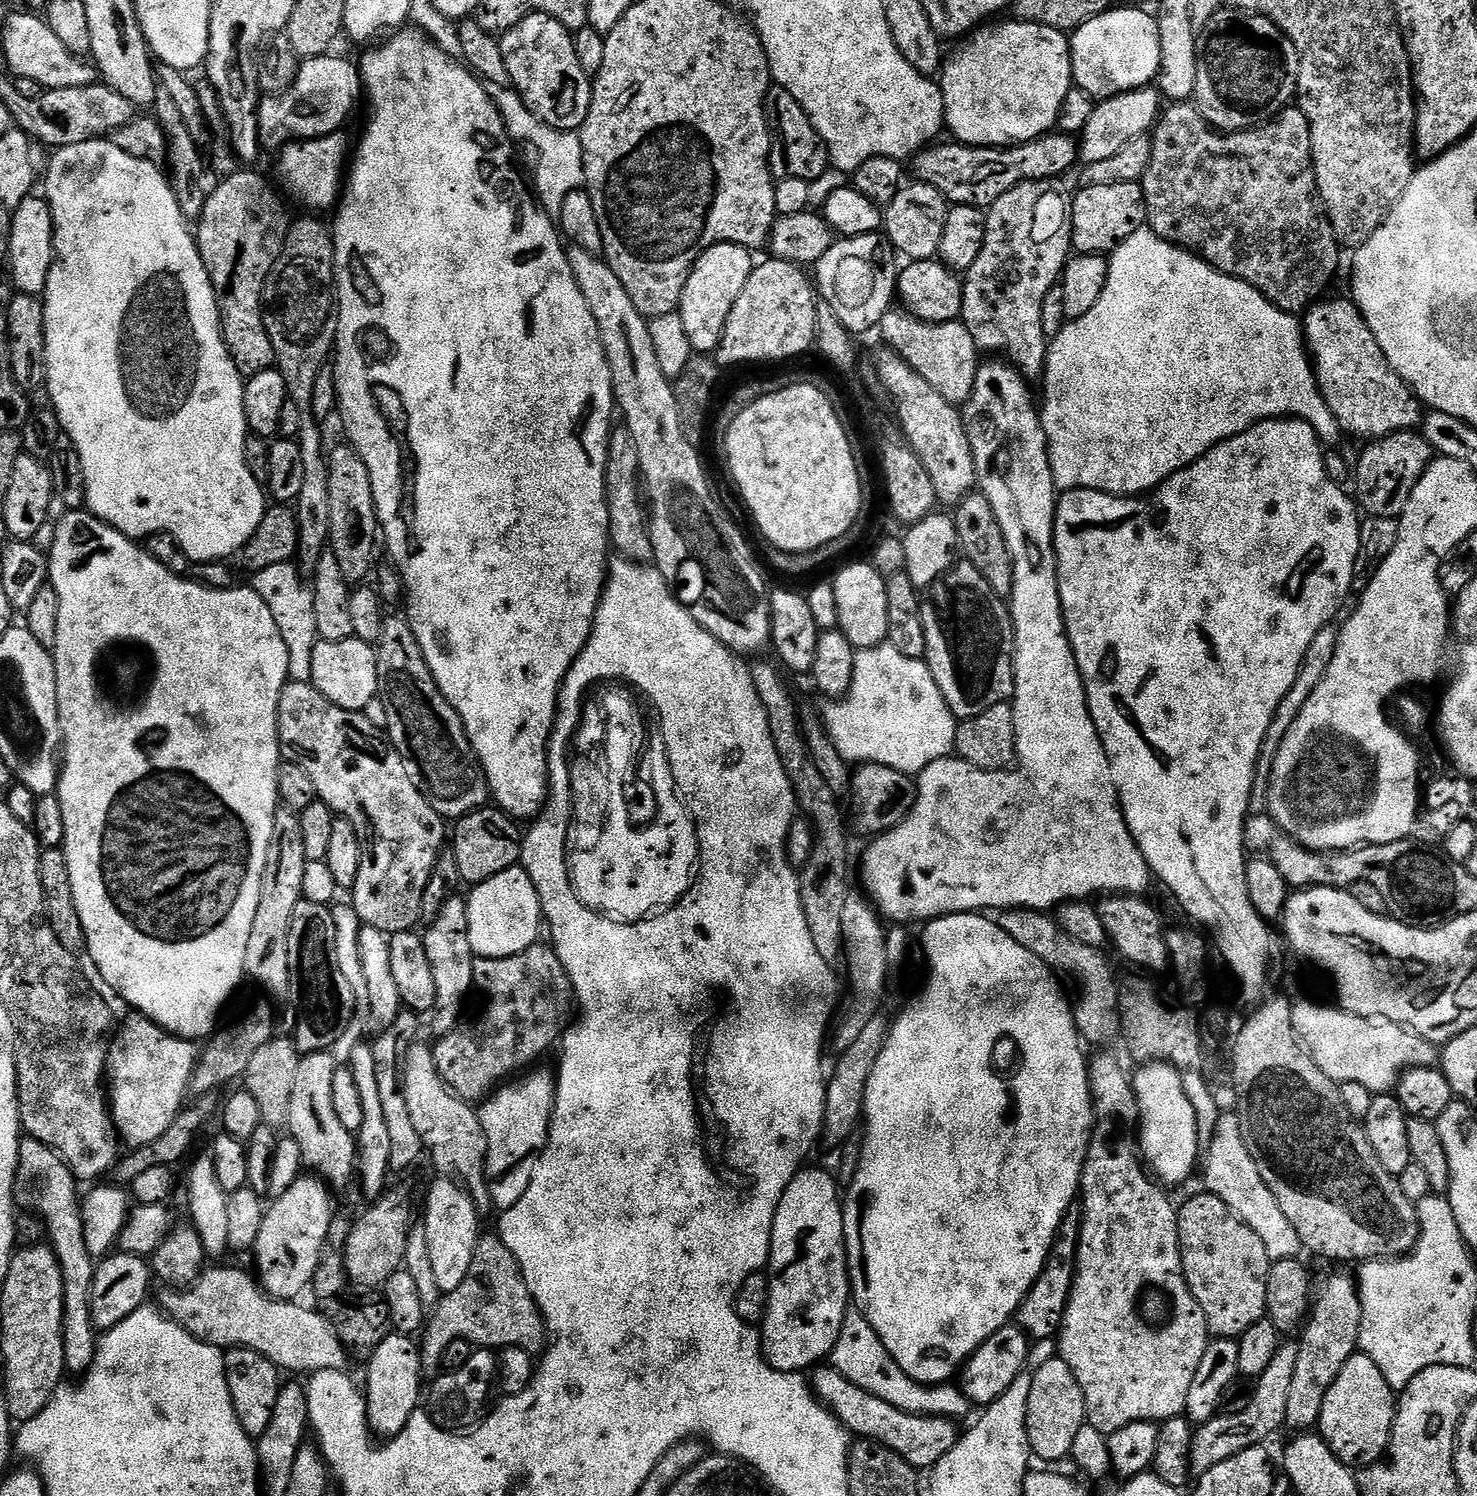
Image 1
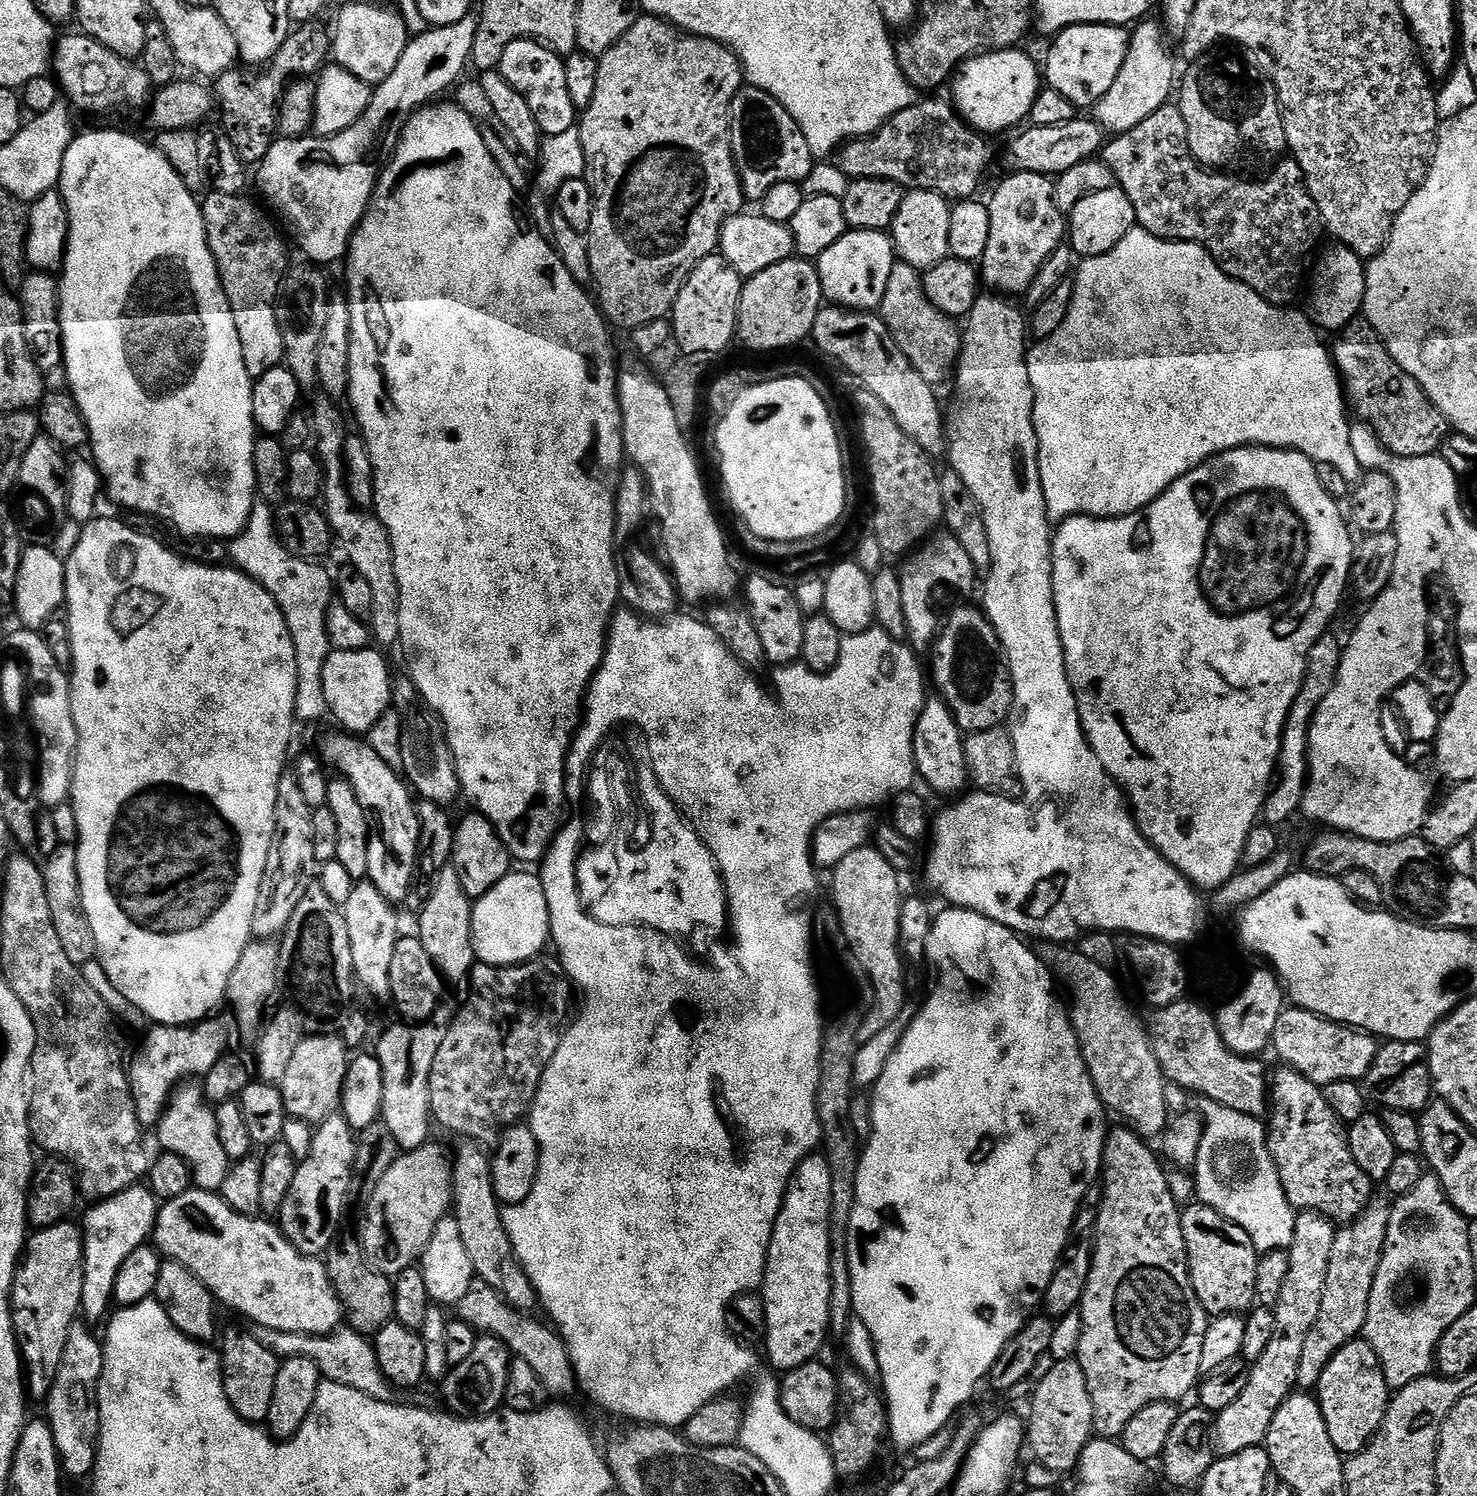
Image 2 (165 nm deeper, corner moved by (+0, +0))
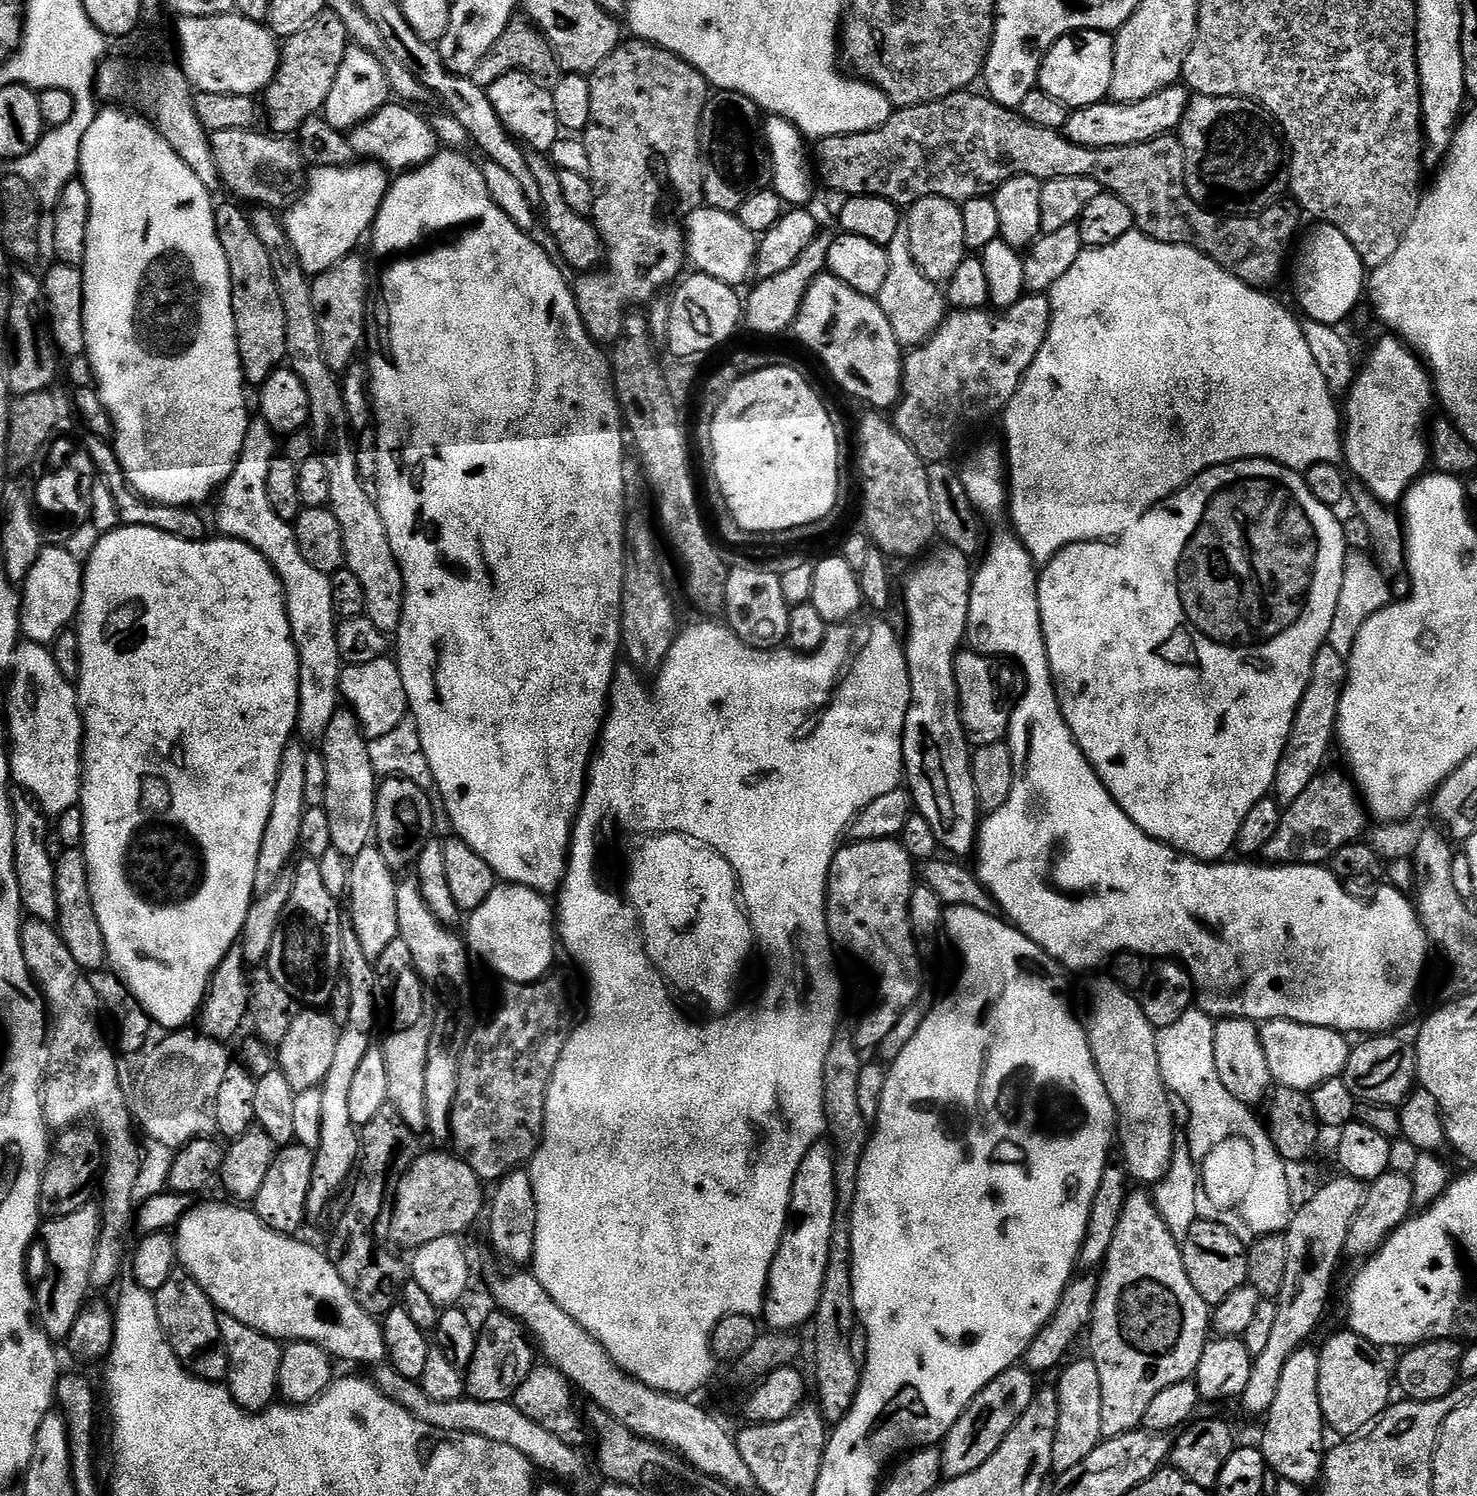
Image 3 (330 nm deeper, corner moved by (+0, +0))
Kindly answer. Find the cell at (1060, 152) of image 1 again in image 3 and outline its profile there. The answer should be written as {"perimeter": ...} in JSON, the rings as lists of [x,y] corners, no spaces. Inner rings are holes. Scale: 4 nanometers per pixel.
{"perimeter":[[[1187,87],[1164,88],[1158,94],[1137,104],[1113,104],[1101,102],[1075,109],[1062,129],[1068,141],[1087,148],[1130,146],[1175,133],[1188,109],[1190,92]]]}

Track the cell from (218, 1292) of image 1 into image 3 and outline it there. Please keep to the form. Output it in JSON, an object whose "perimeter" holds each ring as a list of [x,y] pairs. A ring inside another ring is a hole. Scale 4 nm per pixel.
{"perimeter":[[[391,1363],[375,1365],[374,1383],[376,1388],[390,1402],[402,1406],[418,1422],[426,1422],[426,1426],[434,1426],[434,1430],[453,1432],[454,1434],[478,1434],[482,1438],[490,1438],[490,1442],[506,1442],[506,1446],[514,1446],[522,1454],[526,1454],[533,1465],[545,1468],[548,1472],[557,1472],[564,1480],[576,1480],[584,1472],[584,1460],[577,1449],[560,1441],[555,1434],[550,1434],[538,1422],[526,1418],[522,1410],[518,1410],[511,1402],[478,1402],[463,1399],[454,1402],[438,1402],[430,1398],[419,1382],[398,1374]]]}

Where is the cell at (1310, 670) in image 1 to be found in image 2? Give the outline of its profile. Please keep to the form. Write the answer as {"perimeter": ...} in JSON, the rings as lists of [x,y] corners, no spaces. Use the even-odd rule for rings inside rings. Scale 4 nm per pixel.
{"perimeter":[[[1326,634],[1314,642],[1308,655],[1308,665],[1302,686],[1298,690],[1298,698],[1294,698],[1294,706],[1290,706],[1290,714],[1286,718],[1286,726],[1280,743],[1280,759],[1278,761],[1278,779],[1274,787],[1264,799],[1262,820],[1268,826],[1281,826],[1291,818],[1295,812],[1301,811],[1304,803],[1304,792],[1308,789],[1308,735],[1314,714],[1318,706],[1330,694],[1336,684],[1340,658],[1342,655],[1342,640],[1333,634]]]}

